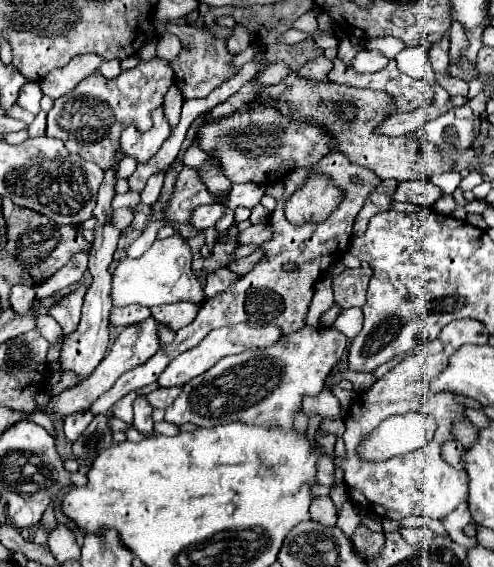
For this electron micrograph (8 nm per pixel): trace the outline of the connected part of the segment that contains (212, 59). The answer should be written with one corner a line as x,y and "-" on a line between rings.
154,18
154,28
168,30
168,32
176,34
180,38
180,42
182,42
182,50
180,50
178,58
174,58
170,62
170,68
174,70
174,84
180,88
184,98
204,98
216,86
220,86
224,80
228,80
234,74
232,68
230,68
232,56
226,50
226,42
224,40
214,40
204,28
196,28
196,26
188,26
188,24
178,24
178,22
162,24
156,18

